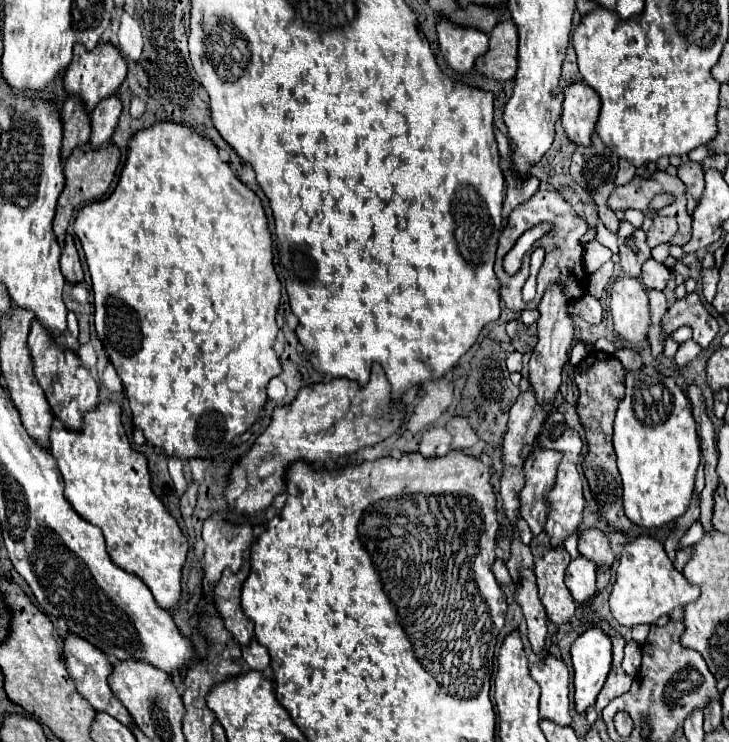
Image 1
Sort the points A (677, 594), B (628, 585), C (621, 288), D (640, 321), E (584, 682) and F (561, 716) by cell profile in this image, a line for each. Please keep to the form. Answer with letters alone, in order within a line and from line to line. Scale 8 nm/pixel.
A B
C D
E
F

